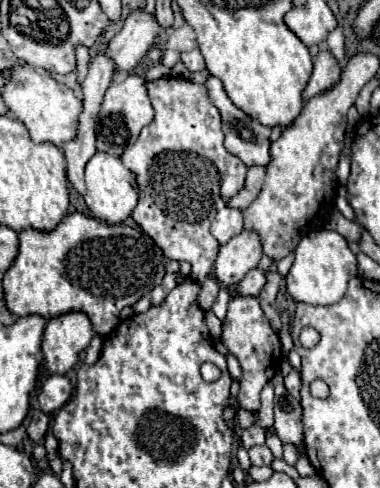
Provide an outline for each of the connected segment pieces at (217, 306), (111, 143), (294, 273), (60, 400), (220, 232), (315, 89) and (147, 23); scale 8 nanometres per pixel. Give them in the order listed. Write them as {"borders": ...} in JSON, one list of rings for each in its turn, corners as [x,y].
{"borders":[[[[220,290],[216,302],[212,304],[212,312],[216,314],[216,318],[224,320],[226,318],[226,310],[228,310],[228,300],[230,300],[230,294],[226,290]]],[[[128,74],[120,82],[110,84],[104,94],[104,102],[100,106],[96,118],[96,148],[100,152],[108,152],[120,156],[128,146],[132,146],[144,126],[148,126],[154,118],[154,110],[146,92],[146,80],[140,74]]],[[[322,228],[306,234],[296,246],[294,254],[296,254],[296,260],[286,276],[286,288],[288,288],[288,294],[298,302],[306,302],[312,306],[334,304],[340,300],[340,296],[344,296],[348,280],[358,274],[354,252],[350,250],[344,236],[340,236],[334,230]]],[[[48,376],[38,392],[38,406],[42,412],[52,414],[60,410],[72,396],[72,384],[66,376]]],[[[222,208],[214,222],[212,222],[212,236],[220,242],[220,244],[226,244],[230,242],[234,236],[238,236],[242,232],[242,212],[240,210],[234,210],[234,208]]],[[[320,52],[318,58],[314,60],[312,78],[310,78],[306,90],[302,92],[304,102],[318,96],[320,92],[326,92],[326,90],[334,88],[336,82],[340,82],[340,76],[342,76],[342,68],[336,62],[336,58],[330,52]]],[[[146,10],[132,12],[122,30],[106,44],[106,56],[114,60],[116,74],[130,72],[144,58],[158,34],[158,22]]]]}

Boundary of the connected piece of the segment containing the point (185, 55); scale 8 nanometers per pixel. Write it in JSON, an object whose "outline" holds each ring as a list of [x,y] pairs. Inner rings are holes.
{"outline":[[[194,48],[194,50],[190,50],[190,52],[182,52],[180,54],[180,60],[186,64],[186,68],[188,70],[204,70],[206,66],[204,66],[204,58],[202,58],[202,54],[200,54],[200,50],[198,48]]]}

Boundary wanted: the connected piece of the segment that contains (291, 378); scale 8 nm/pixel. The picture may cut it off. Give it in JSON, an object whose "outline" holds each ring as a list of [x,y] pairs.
{"outline":[[[292,370],[290,374],[284,376],[282,382],[284,382],[284,388],[286,388],[292,396],[298,398],[298,392],[300,392],[300,374],[298,374],[296,370]]]}

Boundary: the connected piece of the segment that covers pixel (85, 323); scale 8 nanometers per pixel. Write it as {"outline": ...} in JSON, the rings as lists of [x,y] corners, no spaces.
{"outline":[[[66,312],[48,320],[42,338],[42,352],[50,374],[66,374],[78,362],[78,354],[88,348],[94,328],[84,312]]]}

